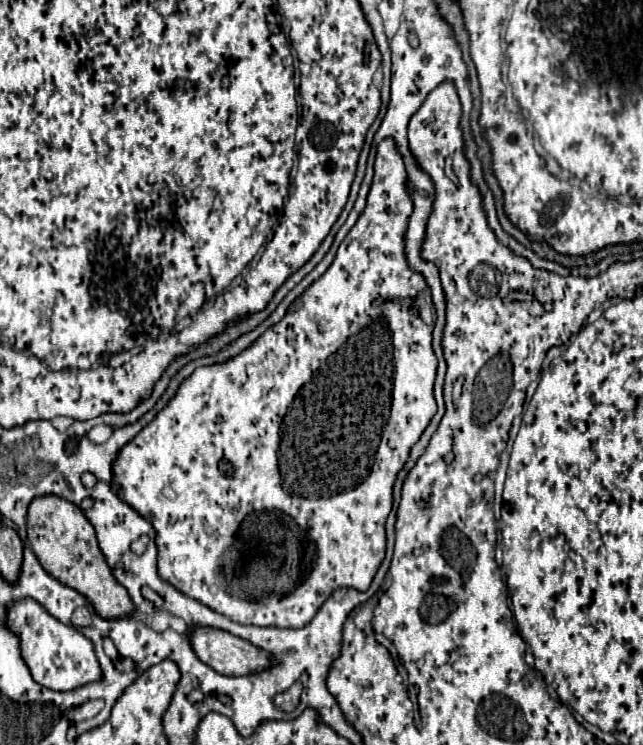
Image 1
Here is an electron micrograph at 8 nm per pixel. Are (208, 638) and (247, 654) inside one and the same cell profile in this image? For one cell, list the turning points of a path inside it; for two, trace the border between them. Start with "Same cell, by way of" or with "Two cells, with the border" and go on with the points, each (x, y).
Same cell, by way of (226, 646)

